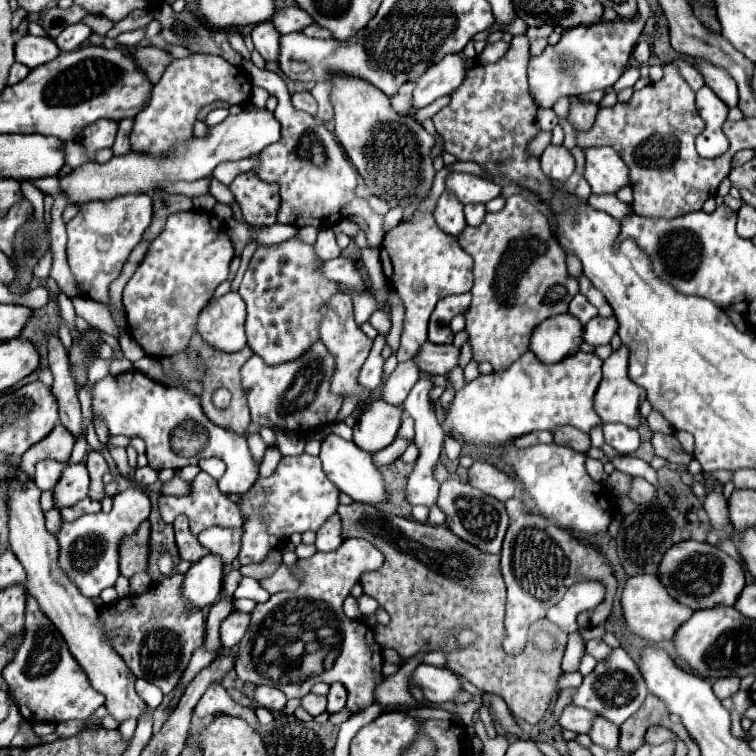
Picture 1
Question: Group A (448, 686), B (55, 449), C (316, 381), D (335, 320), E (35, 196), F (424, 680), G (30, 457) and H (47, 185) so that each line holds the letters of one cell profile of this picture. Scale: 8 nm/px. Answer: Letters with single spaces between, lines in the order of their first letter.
A F
B G
C
D
E
H

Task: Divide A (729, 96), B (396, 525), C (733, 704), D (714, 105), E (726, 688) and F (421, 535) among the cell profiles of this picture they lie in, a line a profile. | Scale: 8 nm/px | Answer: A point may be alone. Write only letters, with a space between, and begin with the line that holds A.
A
B F
C
D
E

